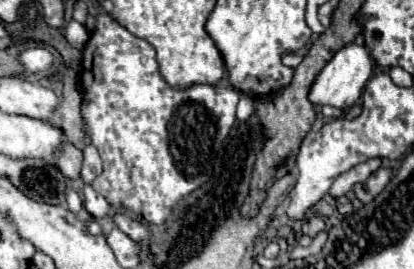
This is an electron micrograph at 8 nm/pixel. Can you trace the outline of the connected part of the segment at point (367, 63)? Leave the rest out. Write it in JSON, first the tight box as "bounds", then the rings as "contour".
{"bounds":[310,43,374,109],"contour":[[[350,43],[350,45],[342,47],[340,51],[336,51],[336,55],[326,63],[326,67],[316,77],[316,81],[310,89],[310,101],[316,107],[322,107],[322,105],[332,105],[332,107],[340,107],[340,109],[352,107],[360,99],[364,85],[372,77],[372,67],[374,67],[374,63],[372,63],[370,51],[364,45]]]}

